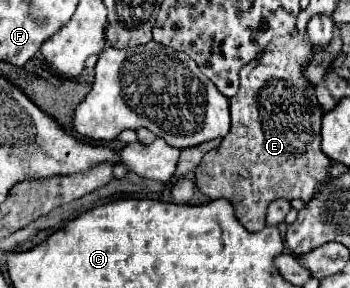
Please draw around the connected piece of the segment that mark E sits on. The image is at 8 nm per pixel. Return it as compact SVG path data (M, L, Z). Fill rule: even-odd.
M302 31L292 33L288 37L276 37L268 43L268 49L254 61L250 61L240 71L240 91L230 99L230 117L232 127L230 133L222 139L222 143L208 151L200 165L196 167L196 187L208 195L210 199L228 199L234 209L238 221L248 231L260 231L266 227L266 211L268 205L276 199L302 199L310 201L318 187L322 187L330 175L332 161L320 149L320 125L322 125L322 107L314 95L314 85L304 77L306 67L312 59L312 47L304 39ZM288 45L302 45L304 51L294 51Z

